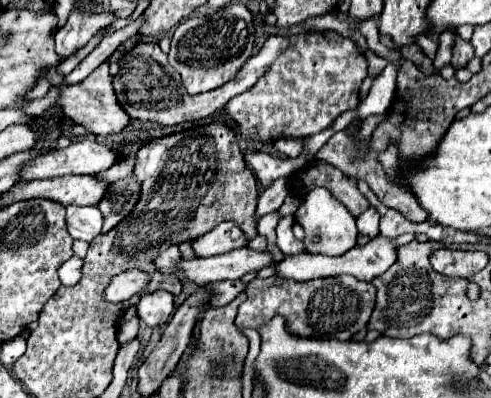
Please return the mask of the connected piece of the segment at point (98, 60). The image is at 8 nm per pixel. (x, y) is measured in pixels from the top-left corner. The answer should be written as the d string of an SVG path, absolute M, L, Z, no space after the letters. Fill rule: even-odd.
M138 16L138 20L134 20L134 22L130 22L128 26L124 26L122 30L116 30L116 32L112 32L110 36L106 36L88 56L86 56L86 60L72 72L72 74L68 74L68 84L76 84L76 82L82 82L88 74L92 74L102 62L106 62L126 40L130 40L132 36L136 36L138 34L138 30L140 30L140 26L142 26L142 16Z

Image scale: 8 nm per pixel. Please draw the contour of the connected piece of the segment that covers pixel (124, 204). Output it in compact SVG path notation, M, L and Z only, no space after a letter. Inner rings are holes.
M134 174L116 180L108 186L108 192L104 192L102 200L102 216L104 216L104 228L102 232L108 232L114 228L132 208L136 206L136 200L140 198L140 182Z

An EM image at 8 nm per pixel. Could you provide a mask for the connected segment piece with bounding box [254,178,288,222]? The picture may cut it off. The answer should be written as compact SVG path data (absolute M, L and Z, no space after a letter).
M280 178L280 180L276 180L270 188L266 188L266 190L260 194L254 220L258 222L264 214L276 212L276 210L282 206L282 202L284 202L286 196L288 196L288 180L286 180L286 178Z

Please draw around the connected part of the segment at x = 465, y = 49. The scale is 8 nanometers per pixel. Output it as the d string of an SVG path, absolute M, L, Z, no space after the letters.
M456 36L456 46L454 46L454 54L452 54L452 66L454 70L460 70L468 64L468 60L474 58L474 48L470 42L464 42L460 36Z

